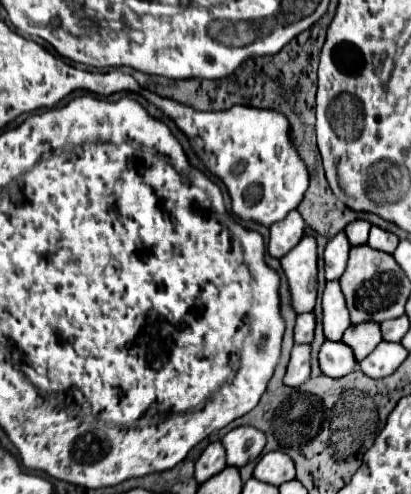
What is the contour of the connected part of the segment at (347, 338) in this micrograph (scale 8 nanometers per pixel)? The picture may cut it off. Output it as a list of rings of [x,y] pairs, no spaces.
[[[361,322],[359,326],[349,326],[343,334],[343,342],[353,348],[353,354],[357,362],[361,362],[365,356],[375,350],[375,346],[383,340],[379,322]]]

